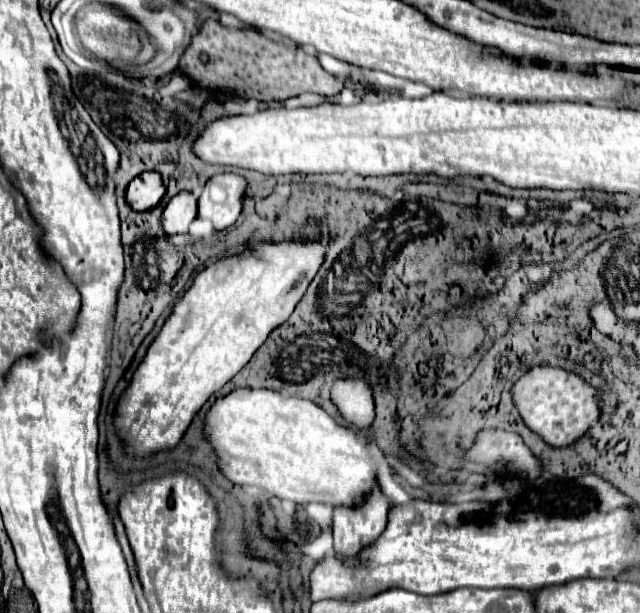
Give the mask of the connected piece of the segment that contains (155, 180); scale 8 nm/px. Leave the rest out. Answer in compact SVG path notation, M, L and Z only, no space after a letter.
M143 172L131 180L127 188L127 202L135 212L145 212L161 202L165 190L167 188L159 172Z

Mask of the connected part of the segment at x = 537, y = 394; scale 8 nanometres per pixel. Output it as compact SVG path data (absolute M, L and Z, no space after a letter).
M533 366L525 376L521 376L513 388L511 398L515 402L517 412L521 414L525 426L539 436L549 446L571 446L581 440L587 430L599 420L601 410L601 394L595 386L591 386L585 378L575 372L567 372L563 368L553 366Z

